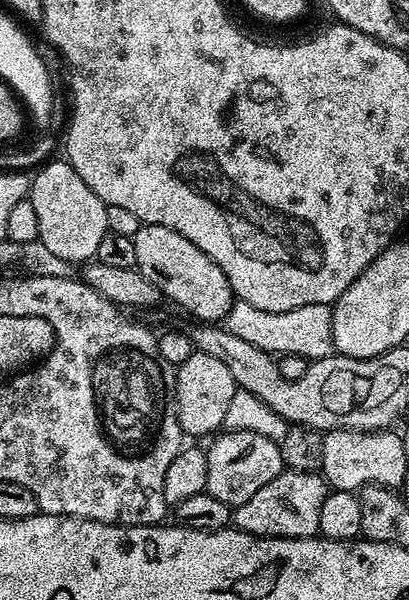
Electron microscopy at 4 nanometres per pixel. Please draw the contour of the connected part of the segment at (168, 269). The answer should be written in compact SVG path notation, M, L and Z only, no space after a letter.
M146 224L140 225L134 240L137 269L157 286L167 302L176 302L203 324L219 324L226 319L233 301L229 280L225 272L221 272L221 268L217 268L217 264L193 244L193 240L185 240L185 236L173 232L173 228Z

